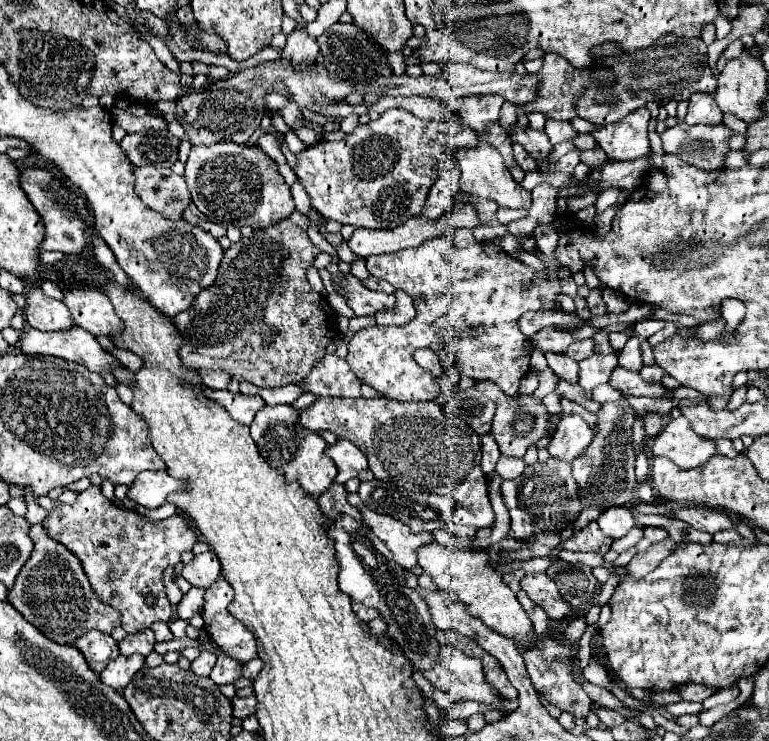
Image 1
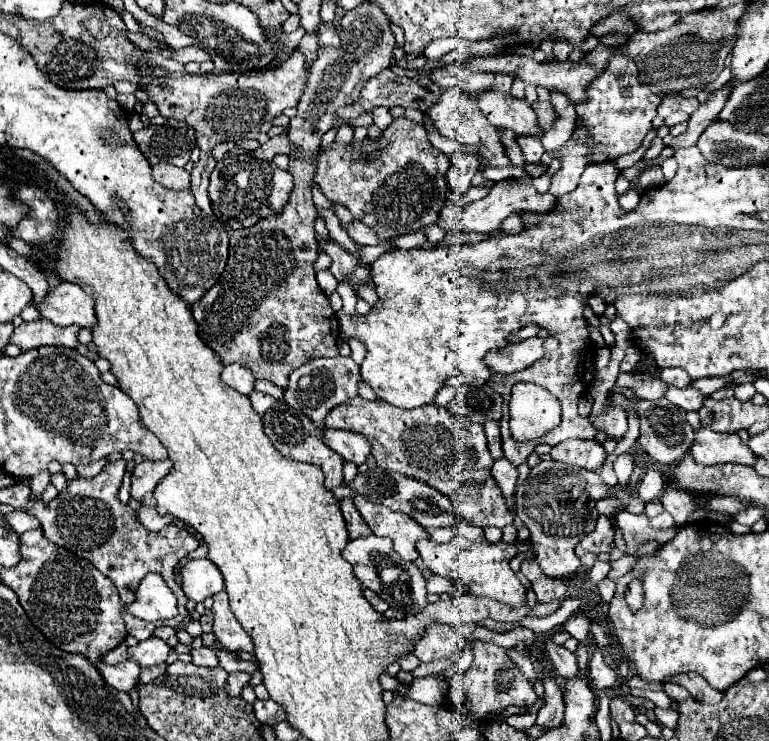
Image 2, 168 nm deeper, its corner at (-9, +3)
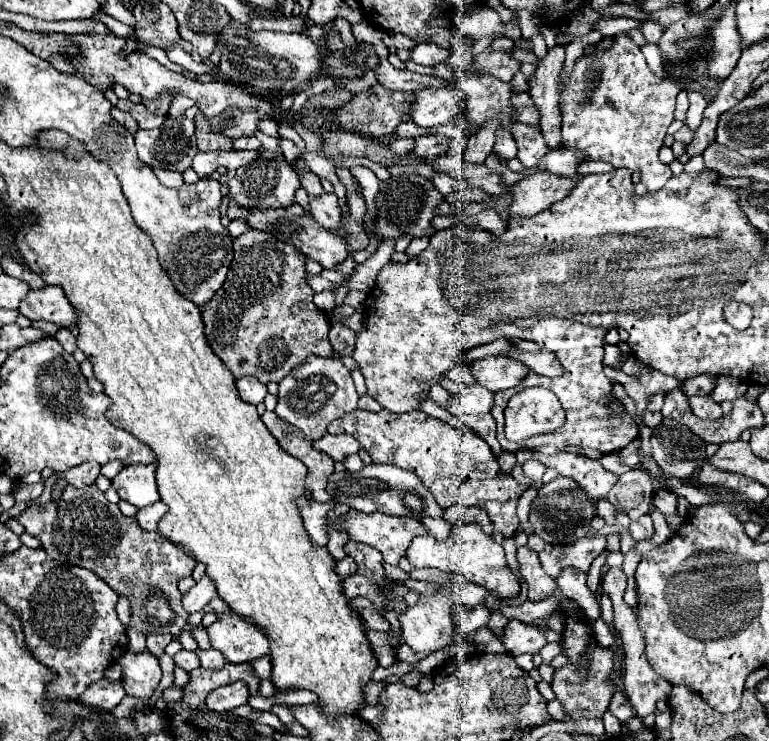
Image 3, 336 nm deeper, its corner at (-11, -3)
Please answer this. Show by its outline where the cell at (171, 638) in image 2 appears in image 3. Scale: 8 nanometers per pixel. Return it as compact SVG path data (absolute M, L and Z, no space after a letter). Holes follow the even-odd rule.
M150 633L150 635L146 635L146 647L148 647L148 651L150 651L154 657L160 657L160 655L164 655L164 649L166 649L166 645L168 645L172 639L174 639L172 635Z

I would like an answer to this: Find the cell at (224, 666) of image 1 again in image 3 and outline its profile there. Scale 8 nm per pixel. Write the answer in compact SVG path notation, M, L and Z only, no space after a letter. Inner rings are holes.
M236 681L232 685L224 685L220 689L214 689L208 697L206 697L206 707L210 711L222 713L222 711L230 711L238 705L244 705L248 701L248 687L242 681Z

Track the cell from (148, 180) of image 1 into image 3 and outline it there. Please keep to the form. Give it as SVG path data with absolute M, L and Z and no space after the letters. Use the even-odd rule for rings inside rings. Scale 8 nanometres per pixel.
M154 169L156 177L160 179L162 185L166 187L180 187L184 181L182 181L182 173L178 171L168 171L168 169Z

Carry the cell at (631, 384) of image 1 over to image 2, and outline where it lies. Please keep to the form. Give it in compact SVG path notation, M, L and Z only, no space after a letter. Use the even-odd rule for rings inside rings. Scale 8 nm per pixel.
M668 385L664 397L670 403L674 403L676 407L686 409L686 411L698 411L702 407L702 401L704 401L704 395L698 389L694 389L694 387L682 387L682 389L678 389L678 387L670 387Z

